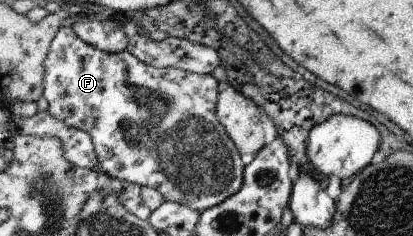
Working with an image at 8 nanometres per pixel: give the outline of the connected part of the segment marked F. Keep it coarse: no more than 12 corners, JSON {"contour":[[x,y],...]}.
{"contour":[[70,27],[48,113],[109,178],[203,212],[245,182],[217,77]]}

